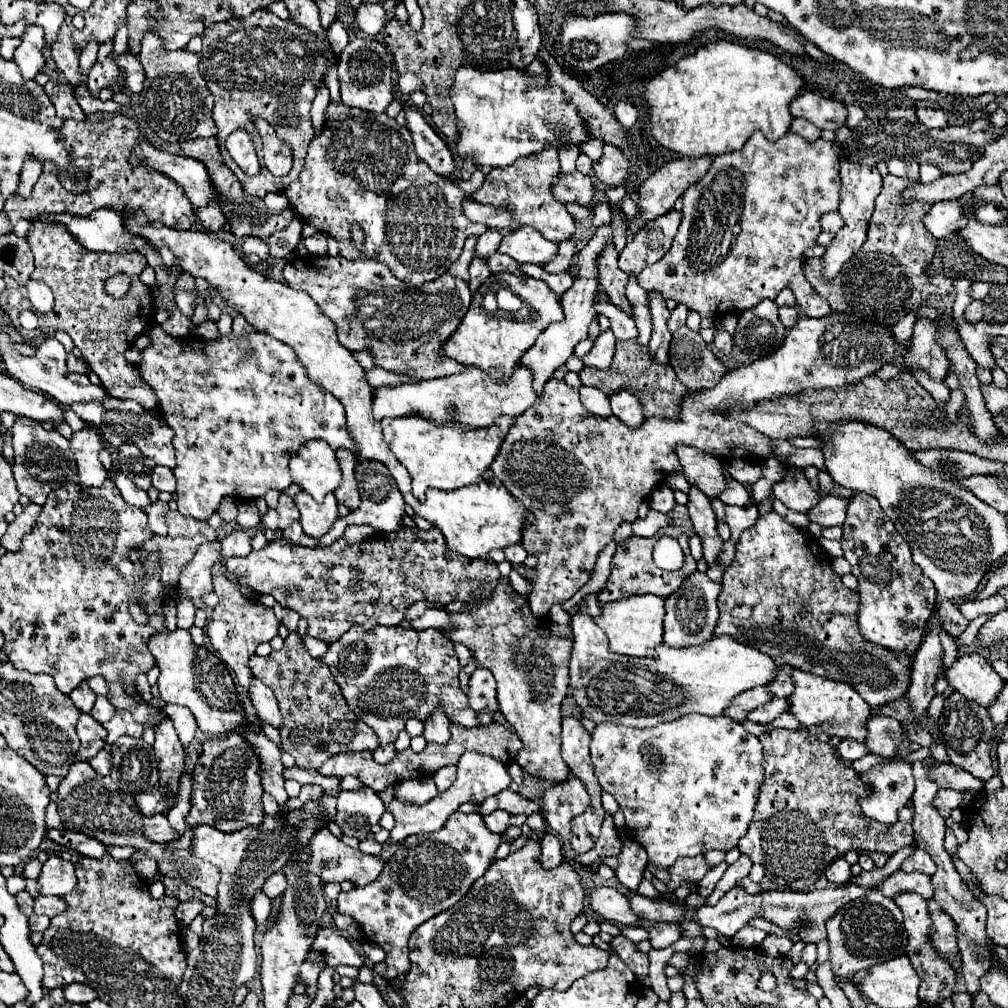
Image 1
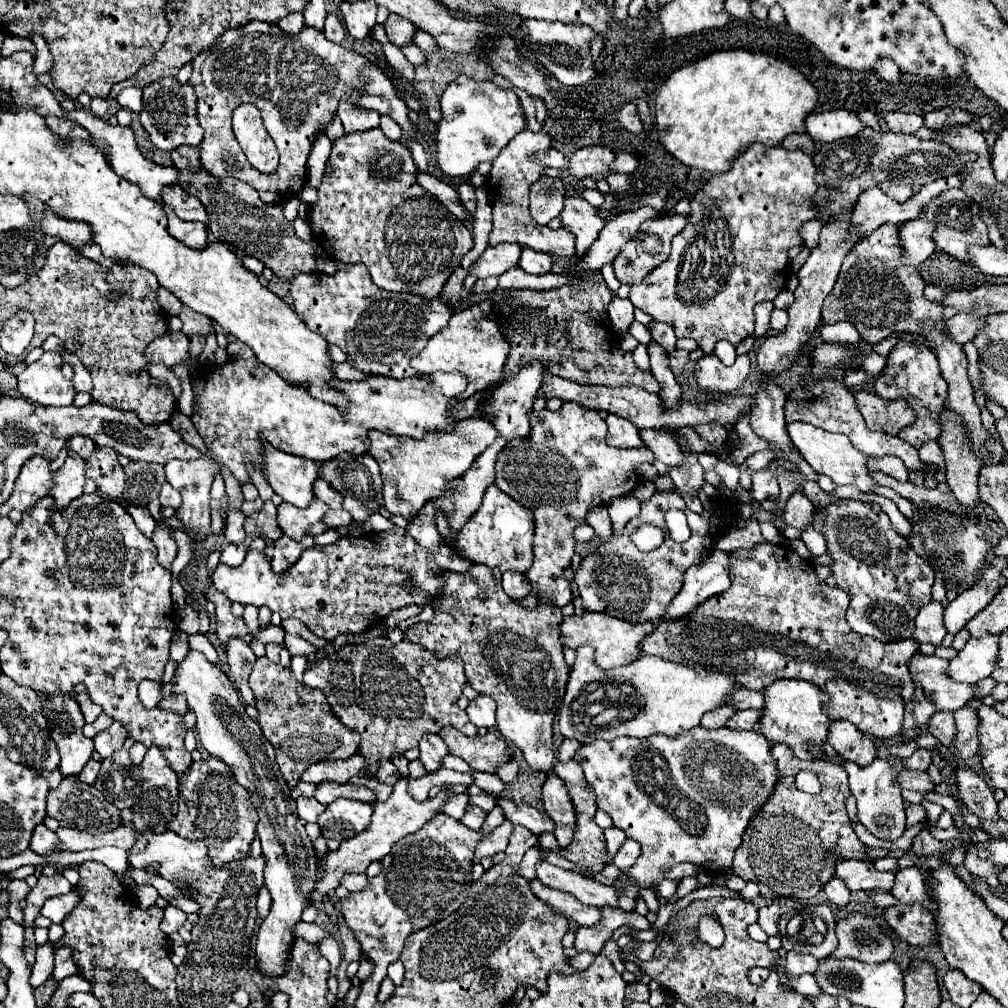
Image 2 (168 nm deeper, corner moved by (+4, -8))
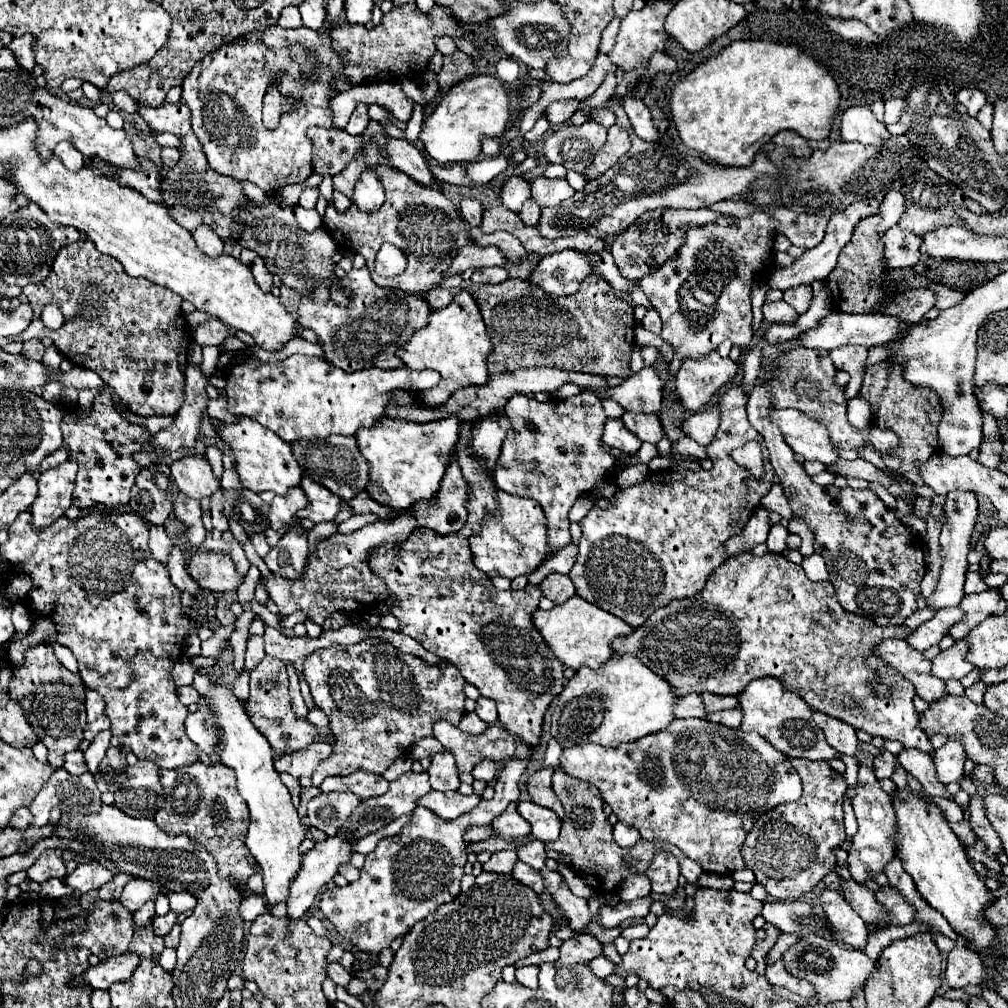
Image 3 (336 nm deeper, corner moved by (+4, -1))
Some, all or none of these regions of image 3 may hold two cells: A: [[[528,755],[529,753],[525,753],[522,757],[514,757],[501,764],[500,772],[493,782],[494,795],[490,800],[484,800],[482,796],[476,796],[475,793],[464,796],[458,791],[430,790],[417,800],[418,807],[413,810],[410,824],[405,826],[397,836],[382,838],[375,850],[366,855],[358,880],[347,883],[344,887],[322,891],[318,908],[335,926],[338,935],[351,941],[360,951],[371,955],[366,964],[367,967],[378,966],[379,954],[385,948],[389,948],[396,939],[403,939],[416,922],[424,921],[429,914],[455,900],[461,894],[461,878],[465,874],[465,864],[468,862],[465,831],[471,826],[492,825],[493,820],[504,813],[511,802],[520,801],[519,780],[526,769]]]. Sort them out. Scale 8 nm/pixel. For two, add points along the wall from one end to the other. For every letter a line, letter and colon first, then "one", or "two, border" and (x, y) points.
A: two, border (481, 798), (474, 808), (452, 819), (445, 819), (431, 809), (418, 806)

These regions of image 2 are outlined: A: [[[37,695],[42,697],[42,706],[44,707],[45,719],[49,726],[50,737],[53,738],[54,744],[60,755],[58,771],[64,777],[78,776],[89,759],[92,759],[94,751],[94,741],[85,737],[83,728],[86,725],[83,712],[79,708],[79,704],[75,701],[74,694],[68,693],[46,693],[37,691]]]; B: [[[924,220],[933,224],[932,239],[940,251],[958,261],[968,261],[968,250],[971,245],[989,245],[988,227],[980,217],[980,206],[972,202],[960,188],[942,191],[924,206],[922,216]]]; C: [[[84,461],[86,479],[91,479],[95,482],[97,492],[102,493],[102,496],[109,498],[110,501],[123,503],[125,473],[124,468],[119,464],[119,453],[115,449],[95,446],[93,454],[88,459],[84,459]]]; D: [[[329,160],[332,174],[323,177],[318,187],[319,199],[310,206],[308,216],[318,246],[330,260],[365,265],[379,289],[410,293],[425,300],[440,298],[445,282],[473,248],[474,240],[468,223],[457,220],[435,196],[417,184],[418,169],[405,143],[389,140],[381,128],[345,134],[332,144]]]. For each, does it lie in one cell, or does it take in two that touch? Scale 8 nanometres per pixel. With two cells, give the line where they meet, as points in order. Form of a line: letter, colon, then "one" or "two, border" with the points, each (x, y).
A: one
B: one
C: one
D: one

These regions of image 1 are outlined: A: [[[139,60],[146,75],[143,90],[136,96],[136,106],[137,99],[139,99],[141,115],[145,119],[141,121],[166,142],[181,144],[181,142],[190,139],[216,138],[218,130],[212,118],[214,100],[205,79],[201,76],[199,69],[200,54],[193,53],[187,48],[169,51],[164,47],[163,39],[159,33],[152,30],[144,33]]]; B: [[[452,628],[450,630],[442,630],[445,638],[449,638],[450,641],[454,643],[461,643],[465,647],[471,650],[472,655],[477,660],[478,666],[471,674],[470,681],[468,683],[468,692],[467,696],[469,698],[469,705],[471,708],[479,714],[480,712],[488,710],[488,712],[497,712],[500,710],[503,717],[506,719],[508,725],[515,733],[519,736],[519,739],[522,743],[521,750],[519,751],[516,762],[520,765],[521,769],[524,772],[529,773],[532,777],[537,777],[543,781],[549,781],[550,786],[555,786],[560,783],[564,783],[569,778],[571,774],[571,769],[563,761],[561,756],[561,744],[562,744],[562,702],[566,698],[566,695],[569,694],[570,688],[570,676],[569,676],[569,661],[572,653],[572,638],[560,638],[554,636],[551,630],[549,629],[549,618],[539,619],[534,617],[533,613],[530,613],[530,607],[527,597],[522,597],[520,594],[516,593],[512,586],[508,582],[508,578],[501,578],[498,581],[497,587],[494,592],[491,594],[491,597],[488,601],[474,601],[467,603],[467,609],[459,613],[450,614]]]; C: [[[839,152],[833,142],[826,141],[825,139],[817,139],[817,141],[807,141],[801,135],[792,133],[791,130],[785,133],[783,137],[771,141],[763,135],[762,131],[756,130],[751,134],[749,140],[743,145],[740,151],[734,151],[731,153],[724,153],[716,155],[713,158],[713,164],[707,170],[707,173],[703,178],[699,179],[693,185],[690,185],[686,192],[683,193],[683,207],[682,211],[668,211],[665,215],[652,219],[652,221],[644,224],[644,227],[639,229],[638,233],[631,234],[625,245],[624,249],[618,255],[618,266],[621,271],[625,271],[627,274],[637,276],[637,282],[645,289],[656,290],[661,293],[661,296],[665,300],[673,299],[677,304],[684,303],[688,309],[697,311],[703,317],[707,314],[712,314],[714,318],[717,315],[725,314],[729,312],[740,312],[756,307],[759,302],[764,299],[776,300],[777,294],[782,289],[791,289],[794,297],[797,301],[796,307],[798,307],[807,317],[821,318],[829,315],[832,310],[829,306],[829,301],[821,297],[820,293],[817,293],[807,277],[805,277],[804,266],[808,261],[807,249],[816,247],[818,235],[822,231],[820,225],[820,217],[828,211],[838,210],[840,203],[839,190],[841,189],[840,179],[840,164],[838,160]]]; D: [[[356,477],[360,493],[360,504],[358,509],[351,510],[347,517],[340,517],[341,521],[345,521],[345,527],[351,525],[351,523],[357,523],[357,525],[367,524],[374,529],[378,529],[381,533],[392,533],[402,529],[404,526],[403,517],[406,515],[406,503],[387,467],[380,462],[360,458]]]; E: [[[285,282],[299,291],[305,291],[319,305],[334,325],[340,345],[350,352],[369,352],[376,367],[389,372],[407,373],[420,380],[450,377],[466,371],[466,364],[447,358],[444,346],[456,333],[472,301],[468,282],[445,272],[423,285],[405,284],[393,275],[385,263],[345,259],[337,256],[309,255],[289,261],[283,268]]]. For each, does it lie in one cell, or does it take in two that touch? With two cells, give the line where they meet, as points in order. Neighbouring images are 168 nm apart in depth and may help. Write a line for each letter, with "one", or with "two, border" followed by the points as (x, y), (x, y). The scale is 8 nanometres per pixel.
A: one
B: two, border (478, 666), (485, 667), (492, 674), (499, 709)
C: two, border (681, 212), (676, 235), (668, 249), (658, 260), (649, 264), (637, 276)
D: one
E: one

